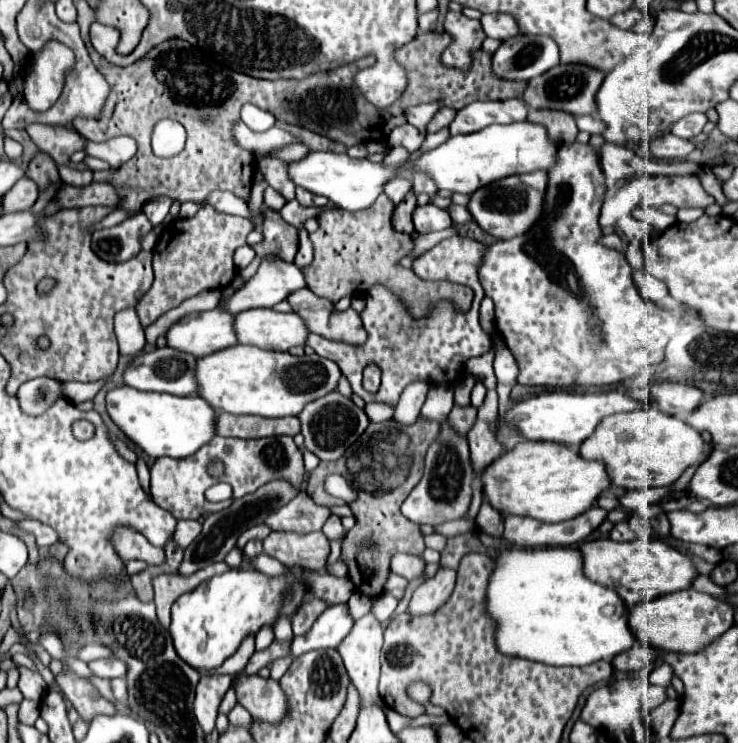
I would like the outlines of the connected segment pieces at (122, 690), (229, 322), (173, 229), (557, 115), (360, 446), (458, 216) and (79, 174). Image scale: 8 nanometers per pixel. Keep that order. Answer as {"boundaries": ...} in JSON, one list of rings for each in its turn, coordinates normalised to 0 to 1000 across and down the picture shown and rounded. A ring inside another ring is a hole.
{"boundaries":[[[[164,911],[150,914],[150,930],[153,930],[153,938],[156,938],[159,943],[169,943],[169,935],[172,935],[172,922],[169,922],[169,917],[167,917]]],[[[299,416],[251,424],[237,437],[229,440],[229,445],[224,448],[224,456],[226,456],[226,467],[248,472],[248,475],[259,475],[264,480],[275,480],[275,478],[291,475],[297,470],[305,470],[305,467],[313,467],[321,462],[321,454],[316,445],[316,424],[299,421]]],[[[280,273],[267,284],[264,292],[232,297],[218,314],[207,338],[210,378],[186,408],[191,437],[205,437],[205,432],[210,432],[218,421],[245,410],[251,402],[272,392],[310,386],[321,370],[321,359],[316,357],[316,341],[318,335],[333,328],[333,320],[343,308],[344,304],[337,296],[295,285]]],[[[725,147],[725,149],[717,149],[714,160],[738,168],[747,187],[752,187],[755,195],[771,195],[774,190],[779,190],[782,179],[785,179],[785,174],[779,168],[779,157],[768,149]]],[[[568,561],[560,572],[546,572],[535,564],[522,569],[500,569],[486,594],[470,604],[470,610],[457,620],[435,620],[432,629],[419,642],[416,666],[427,677],[465,677],[462,672],[440,661],[440,645],[457,637],[470,645],[484,672],[473,677],[484,707],[470,715],[462,736],[462,755],[473,766],[473,782],[481,787],[484,798],[497,803],[514,803],[519,787],[530,771],[527,758],[535,744],[573,744],[576,739],[573,717],[568,707],[543,693],[543,674],[557,664],[557,658],[570,647],[573,618],[581,596],[592,588],[595,569]],[[503,728],[503,734],[492,731]]],[[[611,276],[608,289],[611,289],[614,300],[619,300],[619,303],[627,303],[627,300],[638,297],[638,287],[633,287],[633,281],[625,279],[625,276]]],[[[85,222],[80,225],[80,236],[85,238],[88,246],[102,249],[102,252],[112,252],[112,249],[118,249],[123,244],[123,233],[121,230],[99,230],[99,227],[85,225]]]]}

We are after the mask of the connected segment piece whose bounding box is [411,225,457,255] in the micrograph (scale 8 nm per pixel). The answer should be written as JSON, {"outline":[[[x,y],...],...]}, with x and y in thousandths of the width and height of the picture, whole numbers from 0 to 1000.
{"outline":[[[611,303],[611,306],[600,308],[600,311],[589,311],[589,314],[570,316],[570,319],[562,322],[562,338],[560,338],[557,343],[570,343],[573,338],[581,338],[581,335],[589,332],[595,324],[600,324],[600,322],[606,322],[606,319],[614,319],[614,316],[619,316],[617,303]]]}

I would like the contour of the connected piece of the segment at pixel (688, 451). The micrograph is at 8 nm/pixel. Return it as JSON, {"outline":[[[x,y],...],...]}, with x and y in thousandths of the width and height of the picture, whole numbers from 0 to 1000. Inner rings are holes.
{"outline":[[[879,548],[820,561],[809,572],[806,583],[795,588],[785,604],[790,618],[814,620],[820,626],[831,655],[847,658],[912,653],[934,626],[953,623],[961,610],[963,599],[955,599],[942,577],[909,559],[890,556]]]}

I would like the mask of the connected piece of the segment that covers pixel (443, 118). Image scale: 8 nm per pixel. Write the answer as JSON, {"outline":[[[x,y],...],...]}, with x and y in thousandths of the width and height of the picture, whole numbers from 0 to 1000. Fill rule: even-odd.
{"outline":[[[606,144],[595,147],[595,149],[589,152],[589,157],[584,160],[579,176],[581,176],[581,179],[592,179],[592,176],[598,176],[600,171],[608,171],[608,166],[611,166],[614,157],[617,157],[617,152],[619,152],[617,147],[606,147]]]}

